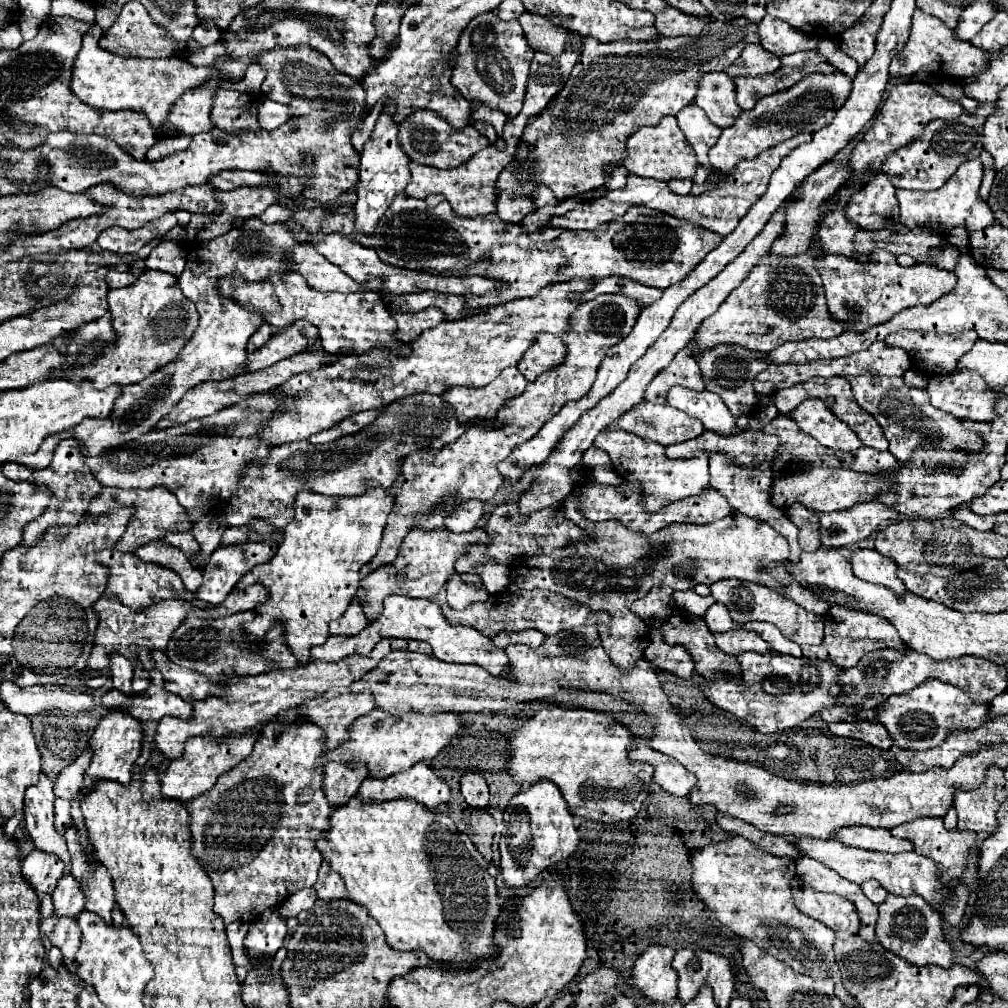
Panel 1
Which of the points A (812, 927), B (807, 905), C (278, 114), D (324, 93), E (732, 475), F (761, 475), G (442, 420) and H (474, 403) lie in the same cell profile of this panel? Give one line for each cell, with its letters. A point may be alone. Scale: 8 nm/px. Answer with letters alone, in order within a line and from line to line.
A
B
C
D
E F
G
H

